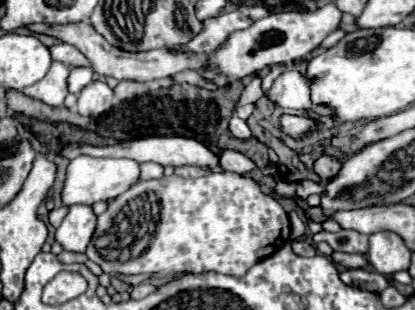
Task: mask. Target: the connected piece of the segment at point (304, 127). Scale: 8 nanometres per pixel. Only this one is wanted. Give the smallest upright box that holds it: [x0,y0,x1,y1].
[280,115,312,137]

